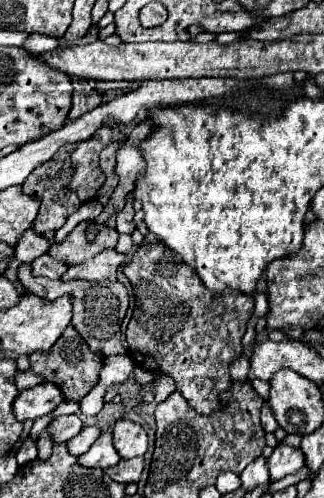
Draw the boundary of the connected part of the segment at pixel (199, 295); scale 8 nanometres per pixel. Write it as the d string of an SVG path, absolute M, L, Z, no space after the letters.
M158 240L140 244L122 272L132 282L136 296L136 308L126 328L132 360L146 370L170 374L176 390L198 414L220 410L218 394L230 386L228 366L242 354L240 342L252 318L254 300L230 288L224 292L208 290L182 256Z

